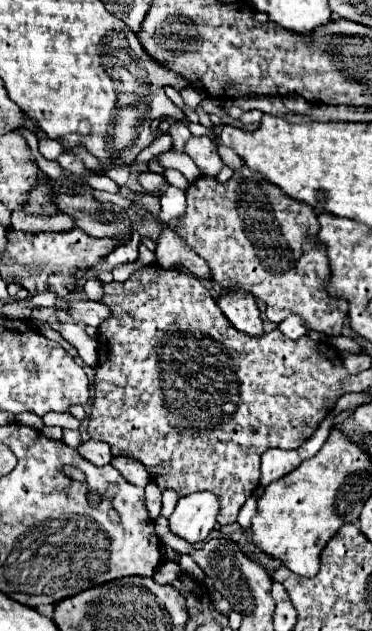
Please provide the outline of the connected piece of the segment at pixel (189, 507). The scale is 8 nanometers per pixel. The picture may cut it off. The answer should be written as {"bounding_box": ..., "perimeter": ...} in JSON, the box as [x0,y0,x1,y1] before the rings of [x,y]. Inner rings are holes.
{"bounding_box":[169,490,217,544],"perimeter":[[[203,490],[199,494],[187,494],[179,498],[175,512],[169,516],[171,532],[187,540],[189,544],[201,542],[209,536],[217,522],[217,494]]]}

